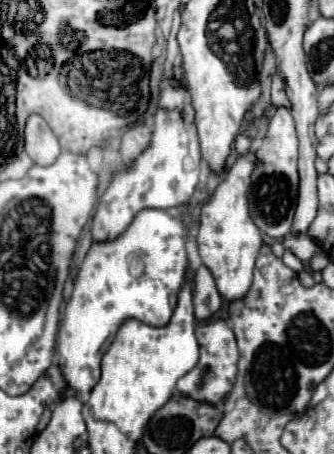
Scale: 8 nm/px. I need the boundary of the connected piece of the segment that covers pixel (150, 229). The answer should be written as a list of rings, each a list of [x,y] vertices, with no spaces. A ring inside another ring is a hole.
[[[141,210],[131,226],[115,240],[115,242],[101,242],[93,244],[83,260],[83,266],[75,278],[75,288],[69,304],[65,306],[63,324],[57,338],[57,350],[59,350],[59,366],[63,370],[65,380],[71,388],[77,390],[79,400],[85,404],[89,400],[89,394],[93,386],[99,382],[99,364],[101,364],[101,346],[115,336],[119,326],[129,320],[143,320],[143,324],[149,326],[165,326],[173,310],[177,306],[179,290],[183,288],[189,272],[189,256],[187,256],[187,240],[189,240],[189,224],[187,216],[171,216],[167,210]]]

